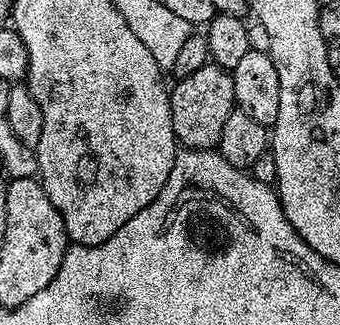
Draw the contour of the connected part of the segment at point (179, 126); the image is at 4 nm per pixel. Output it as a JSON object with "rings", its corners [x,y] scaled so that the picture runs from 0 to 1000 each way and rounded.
{"rings":[[[615,188],[597,209],[562,222],[562,234],[524,240],[497,283],[503,382],[524,440],[550,462],[624,462],[647,452],[656,382],[691,332],[691,258],[676,218]]]}

